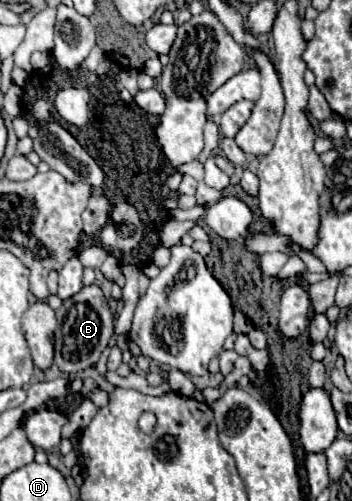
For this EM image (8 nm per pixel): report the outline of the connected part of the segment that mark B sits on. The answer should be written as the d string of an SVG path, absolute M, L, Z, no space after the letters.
M83 286L83 290L57 310L57 330L55 330L55 364L65 374L79 374L97 364L101 352L105 350L113 334L113 314L99 286Z

